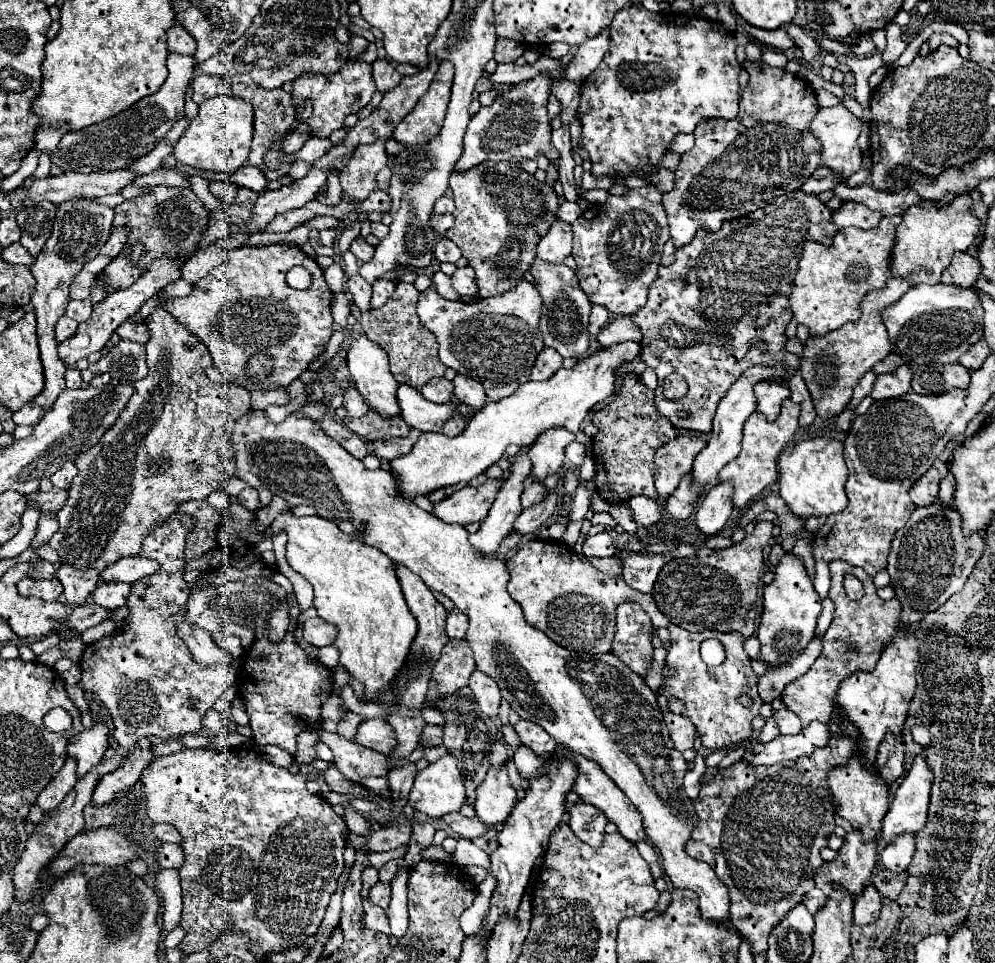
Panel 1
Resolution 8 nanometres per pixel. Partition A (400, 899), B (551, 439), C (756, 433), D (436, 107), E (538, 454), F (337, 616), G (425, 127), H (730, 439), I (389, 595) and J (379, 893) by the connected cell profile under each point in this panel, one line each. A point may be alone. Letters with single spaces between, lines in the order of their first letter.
A
B E
C
D G
F I
H
J

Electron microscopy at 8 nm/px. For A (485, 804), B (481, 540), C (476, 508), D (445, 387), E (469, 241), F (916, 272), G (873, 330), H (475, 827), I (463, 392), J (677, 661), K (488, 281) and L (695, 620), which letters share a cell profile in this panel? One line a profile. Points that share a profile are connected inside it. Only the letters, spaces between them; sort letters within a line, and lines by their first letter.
A
B
C
D
E K
F
G
H
I
J
L

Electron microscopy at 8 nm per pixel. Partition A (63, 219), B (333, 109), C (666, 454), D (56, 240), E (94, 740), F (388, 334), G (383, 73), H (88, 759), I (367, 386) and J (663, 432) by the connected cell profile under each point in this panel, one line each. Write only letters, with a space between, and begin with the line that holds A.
A D
B
C
E H
F
G
I
J

